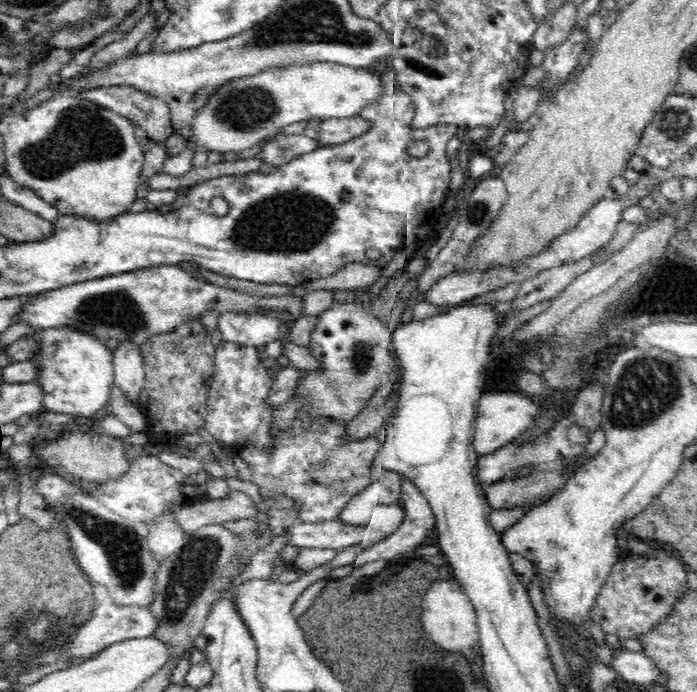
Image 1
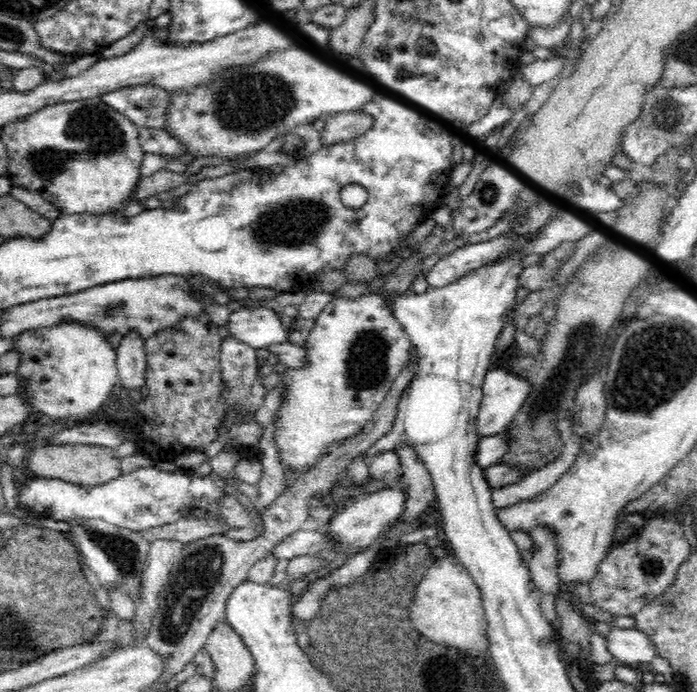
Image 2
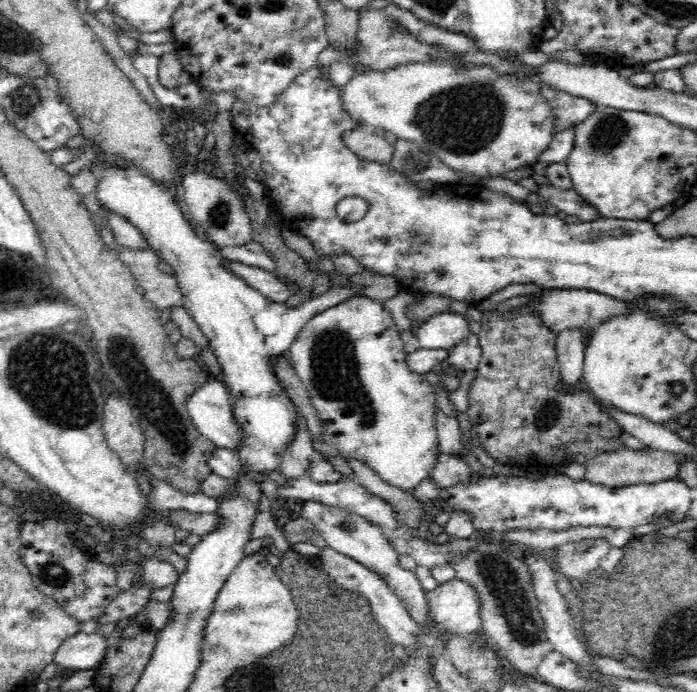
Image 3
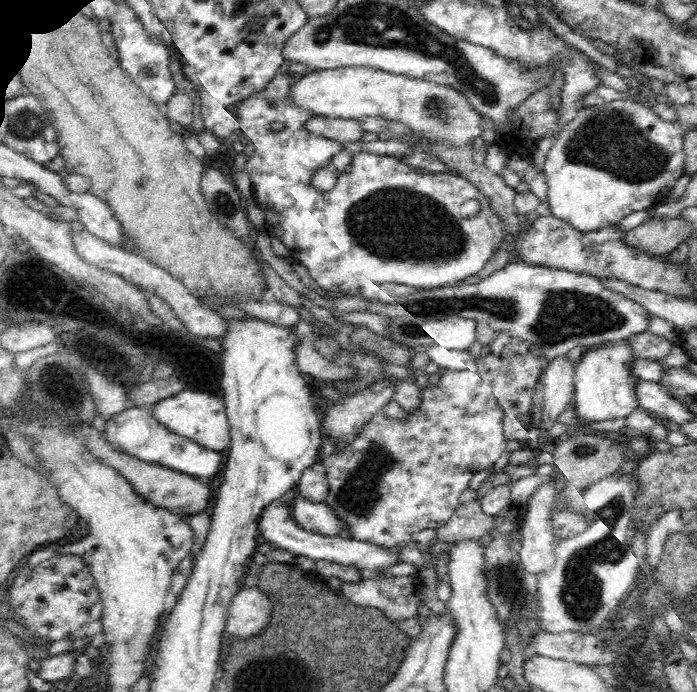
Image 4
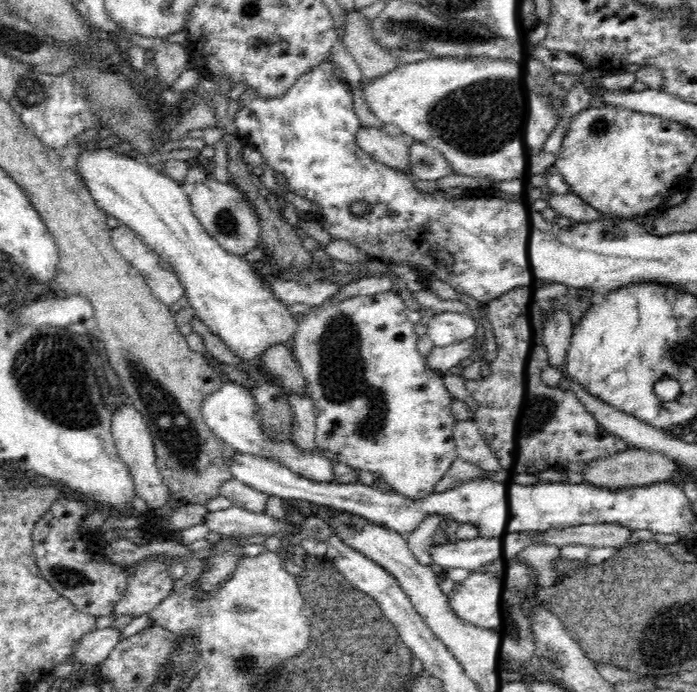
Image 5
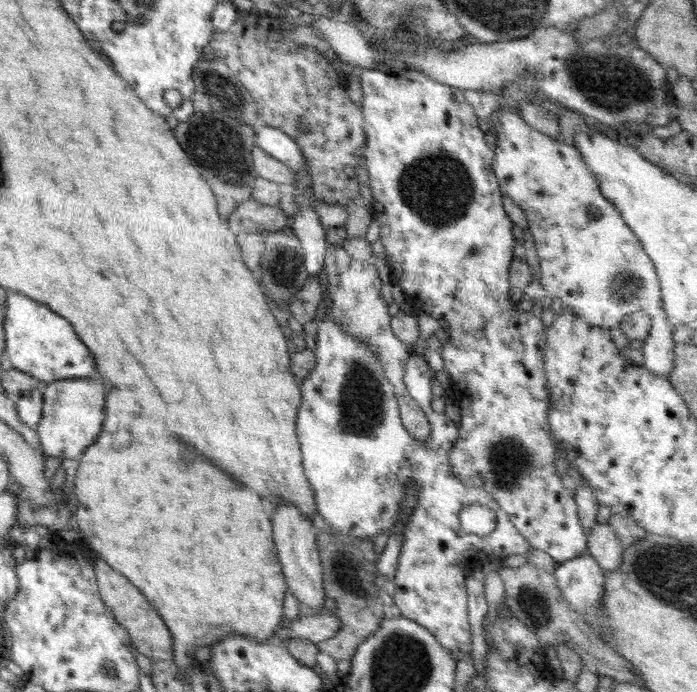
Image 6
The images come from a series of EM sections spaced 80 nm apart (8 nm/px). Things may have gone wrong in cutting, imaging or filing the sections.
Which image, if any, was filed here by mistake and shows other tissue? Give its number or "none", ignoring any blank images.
6

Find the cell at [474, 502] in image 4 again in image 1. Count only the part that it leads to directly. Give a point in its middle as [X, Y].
[237, 505]

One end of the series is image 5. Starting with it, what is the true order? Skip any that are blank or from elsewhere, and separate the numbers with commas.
5, 3, 2, 1, 4

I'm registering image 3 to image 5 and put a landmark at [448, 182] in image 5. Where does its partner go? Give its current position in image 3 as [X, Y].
[438, 182]

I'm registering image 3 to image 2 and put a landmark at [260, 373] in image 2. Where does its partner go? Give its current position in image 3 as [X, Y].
[441, 380]

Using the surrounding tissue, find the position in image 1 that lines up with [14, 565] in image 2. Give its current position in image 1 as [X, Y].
[13, 556]

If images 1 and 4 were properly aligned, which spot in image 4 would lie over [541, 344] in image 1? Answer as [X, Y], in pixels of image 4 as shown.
[162, 342]

